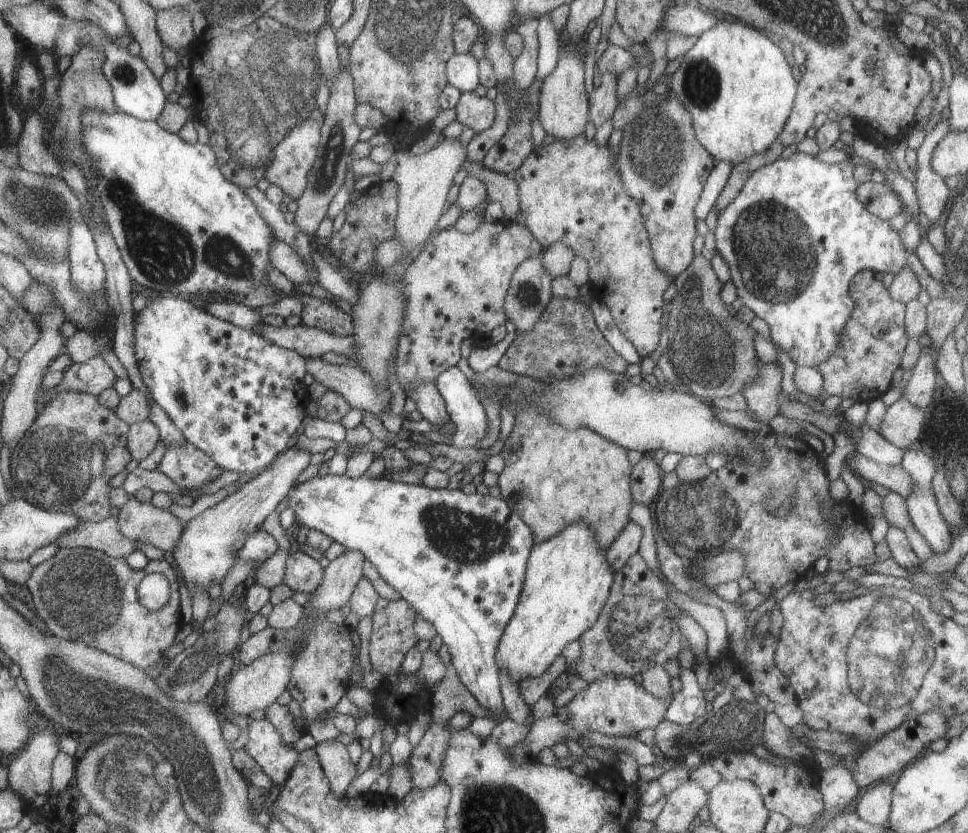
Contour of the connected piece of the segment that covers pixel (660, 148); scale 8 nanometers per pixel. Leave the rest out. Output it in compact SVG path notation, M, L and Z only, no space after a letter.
M672 90L666 93L666 100L653 103L649 108L645 108L641 115L626 124L623 132L624 136L616 160L616 167L622 176L622 184L628 195L639 204L643 223L649 232L654 262L657 262L662 272L676 279L688 268L694 258L692 240L696 236L696 208L701 200L700 194L703 194L702 188L706 186L706 178L710 172L713 172L715 159L708 154L705 147L701 146L697 132L693 129L690 112Z

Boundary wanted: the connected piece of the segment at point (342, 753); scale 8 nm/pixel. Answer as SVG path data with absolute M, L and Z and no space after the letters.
M329 740L317 743L313 748L317 752L321 767L332 784L334 794L344 796L349 784L358 776L356 765L352 763L346 743Z

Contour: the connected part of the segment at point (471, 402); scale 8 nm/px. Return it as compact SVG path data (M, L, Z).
M456 365L448 368L441 377L436 378L434 384L444 400L446 412L448 412L448 416L450 416L452 426L454 427L450 438L444 438L444 442L434 442L434 444L452 445L460 449L475 448L476 444L482 442L486 438L486 434L488 434L488 418L486 417L484 406L482 406L481 401L476 396L475 387Z

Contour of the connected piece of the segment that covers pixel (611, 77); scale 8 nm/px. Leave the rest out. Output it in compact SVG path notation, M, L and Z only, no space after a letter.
M602 72L601 75L601 85L590 94L590 119L593 120L596 127L611 120L619 104L617 98L619 76L610 72Z

